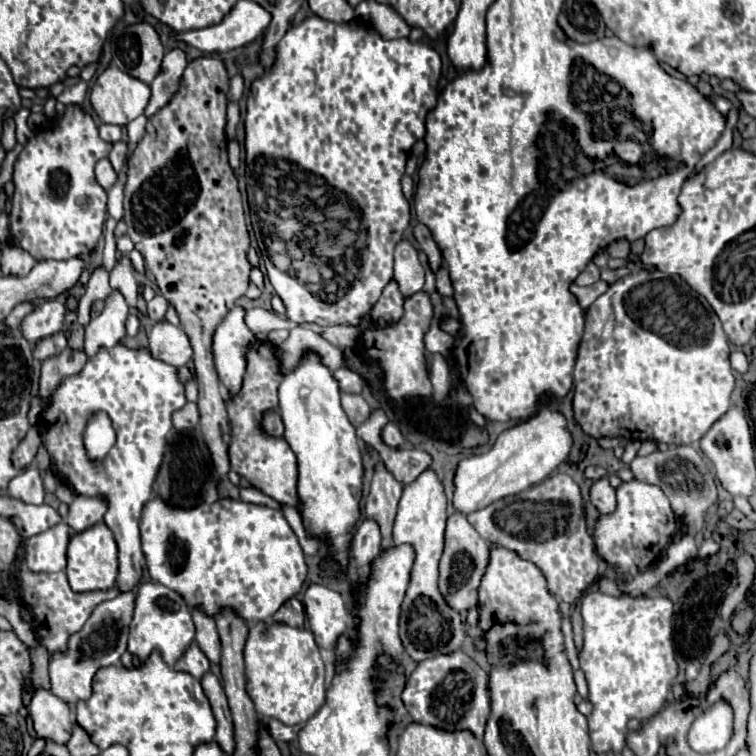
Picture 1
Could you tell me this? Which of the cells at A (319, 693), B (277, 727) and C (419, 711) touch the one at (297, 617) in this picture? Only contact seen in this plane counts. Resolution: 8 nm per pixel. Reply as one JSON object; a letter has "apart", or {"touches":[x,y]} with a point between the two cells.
{"A":{"touches":[286,623]},"B":"apart","C":"apart"}

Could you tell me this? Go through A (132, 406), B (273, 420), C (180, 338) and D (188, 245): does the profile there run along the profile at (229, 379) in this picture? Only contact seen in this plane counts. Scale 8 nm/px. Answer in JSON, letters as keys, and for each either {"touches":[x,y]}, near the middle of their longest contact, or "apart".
{"A":"apart","B":"apart","C":"apart","D":{"touches":[212,350]}}

